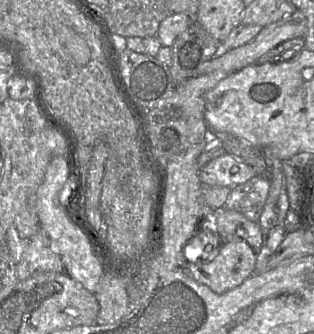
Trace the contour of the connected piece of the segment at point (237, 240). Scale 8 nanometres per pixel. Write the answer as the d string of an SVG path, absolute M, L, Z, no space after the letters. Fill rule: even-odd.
M226 208L214 209L216 226L221 238L221 247L214 260L202 262L191 258L191 250L186 250L187 272L197 282L208 286L213 292L223 294L241 285L255 272L255 263L262 246L262 233L257 222L247 219L243 214Z

